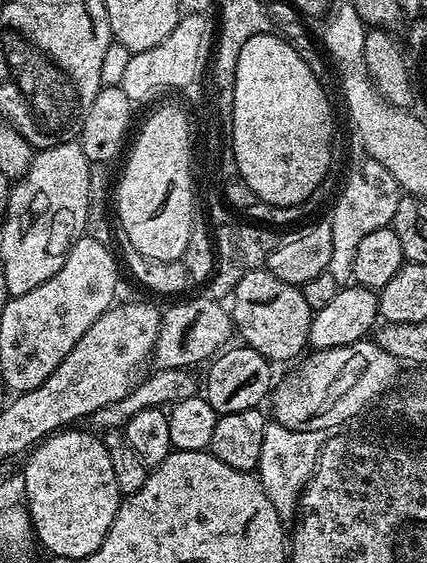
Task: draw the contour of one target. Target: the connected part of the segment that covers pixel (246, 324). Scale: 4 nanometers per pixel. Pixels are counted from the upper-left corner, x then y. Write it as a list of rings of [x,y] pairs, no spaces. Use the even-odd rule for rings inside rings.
[[[260,269],[245,273],[245,277],[237,281],[234,299],[235,304],[229,307],[234,330],[238,338],[240,335],[246,346],[257,349],[261,357],[278,365],[290,359],[298,360],[308,350],[313,312],[305,301],[302,287],[289,285],[281,281],[281,277],[273,277],[273,273]]]

